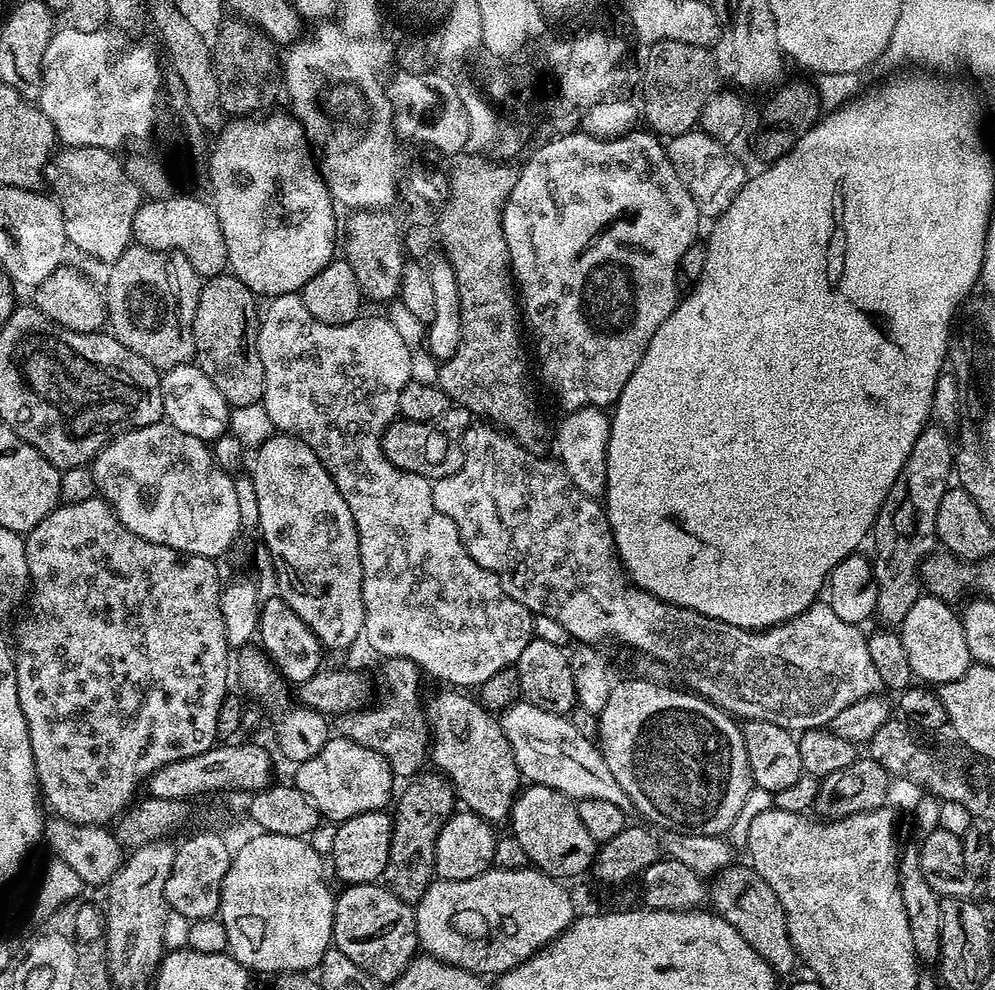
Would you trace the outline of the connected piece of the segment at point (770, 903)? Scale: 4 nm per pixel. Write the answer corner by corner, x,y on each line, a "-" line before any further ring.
734,862
729,868
715,873
713,880
716,881
710,884
710,904
718,915
730,922
730,926
734,926
734,930
750,942
750,946
754,946
756,953
772,967
773,972
783,974
794,971
798,953
788,937
782,904
778,902
774,890
770,890
766,878
759,876
747,863

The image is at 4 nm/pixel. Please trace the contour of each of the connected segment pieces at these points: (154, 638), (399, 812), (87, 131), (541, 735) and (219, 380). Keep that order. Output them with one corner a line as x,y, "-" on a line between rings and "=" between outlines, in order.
99,495
90,497
86,502
61,503
50,515
42,518
34,530
26,533
24,549
33,616
26,617
16,628
14,659
18,702
22,706
30,734
30,746
34,750
36,778
40,782
40,791
47,807
55,815
75,824
108,826
137,799
136,791
139,788
141,791
142,785
154,770
162,770
162,766
170,766
170,762
178,762
182,758
194,758
194,754
202,754
217,743
218,710
222,706
222,698
230,692
230,647
220,613
222,581
220,582
220,572
216,569
217,561
207,556
185,556
170,546
138,538
138,534
122,526
116,511
=
420,774
395,801
396,812
392,816
392,841
390,858
382,880
402,902
416,905
422,894
431,886
436,876
436,843
442,826
452,816
458,801
451,784
439,774
=
75,26
57,27
42,58
42,82
38,106
50,118
56,139
69,148
120,150
131,140
144,142
151,128
156,102
157,72
152,51
142,44
130,44
123,36
111,36
107,27
83,33
=
513,702
503,709
499,717
502,730
506,734
506,742
510,742
510,750
514,750
516,765
520,767
521,777
528,784
541,784
550,786
550,790
558,790
562,794
572,797
573,801
586,798
603,798
606,802
614,802
626,814
633,811
633,805
626,791
618,786
611,774
606,758
593,741
582,738
578,730
574,730
571,719
567,715
550,713
548,710
539,709
527,702
=
221,274
209,276
201,283
198,306
194,310
194,362
218,386
218,394
232,408
258,404
264,398
264,367
256,345
256,336
260,333
256,303
257,297
239,278

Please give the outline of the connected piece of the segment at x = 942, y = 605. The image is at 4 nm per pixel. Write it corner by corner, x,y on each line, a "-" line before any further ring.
922,594
910,606
909,613
898,626
913,675
932,686
951,684
972,665
960,617
951,608
953,607
945,600

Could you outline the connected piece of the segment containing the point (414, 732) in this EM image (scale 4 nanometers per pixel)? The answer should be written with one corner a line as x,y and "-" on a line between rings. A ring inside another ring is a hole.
389,656
381,664
384,664
380,668
380,684
384,687
384,701
381,704
374,705
373,708
365,706
354,712
343,713
338,720
338,723
340,723
338,732
339,735
346,737
347,740
353,740
378,754
382,754
382,758
386,758
386,762
390,766
393,777
408,776
407,778
412,778
423,769
420,767
426,764
430,756
430,733
426,712
422,707
422,696
420,700
422,673
418,665
410,662
410,658

